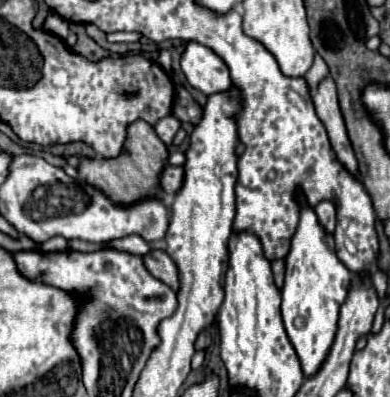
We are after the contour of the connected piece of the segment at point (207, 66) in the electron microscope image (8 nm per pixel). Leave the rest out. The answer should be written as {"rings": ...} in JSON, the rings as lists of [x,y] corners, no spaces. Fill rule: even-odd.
{"rings":[[[197,41],[185,43],[185,51],[181,53],[181,69],[187,81],[205,95],[227,91],[233,85],[225,61],[213,49]]]}

